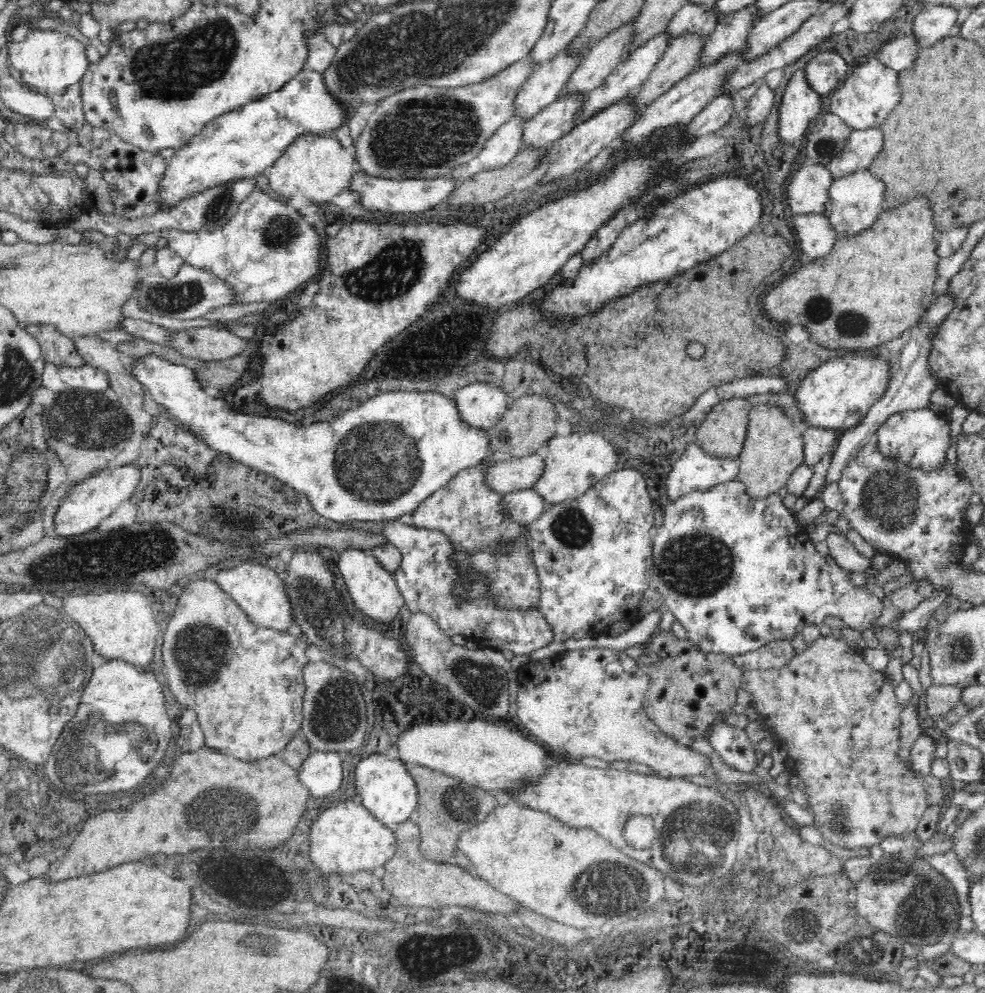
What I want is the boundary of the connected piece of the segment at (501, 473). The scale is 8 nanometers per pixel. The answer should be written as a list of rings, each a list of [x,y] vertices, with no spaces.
[[[550,440],[542,442],[536,452],[528,456],[512,457],[494,463],[487,470],[487,485],[502,494],[520,489],[532,489],[544,472],[549,442]]]

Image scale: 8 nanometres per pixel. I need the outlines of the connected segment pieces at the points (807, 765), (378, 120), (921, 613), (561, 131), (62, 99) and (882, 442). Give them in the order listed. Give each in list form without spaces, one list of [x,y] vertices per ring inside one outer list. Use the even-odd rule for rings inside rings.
[[[820,635],[814,642],[809,644],[801,653],[795,655],[788,664],[778,669],[758,669],[757,671],[745,671],[742,677],[742,689],[752,694],[752,705],[757,708],[761,723],[769,726],[768,730],[773,735],[776,744],[784,745],[787,750],[787,759],[784,764],[793,774],[797,774],[805,784],[804,792],[809,797],[808,810],[816,821],[814,827],[821,833],[824,840],[835,846],[846,849],[861,849],[879,844],[887,836],[913,836],[918,822],[922,820],[922,814],[928,809],[926,805],[926,788],[921,776],[917,776],[908,769],[905,760],[898,756],[900,746],[899,728],[900,703],[895,698],[895,687],[890,682],[886,672],[876,671],[865,662],[861,650],[848,646],[842,639],[837,640],[832,636]]]
[[[530,58],[518,60],[506,68],[502,68],[494,76],[468,84],[466,86],[408,87],[382,100],[377,101],[377,107],[367,120],[363,132],[354,141],[354,153],[362,171],[372,176],[386,178],[451,180],[451,173],[463,163],[474,159],[494,135],[501,124],[508,122],[515,115],[515,98],[534,72],[538,62]]]
[[[934,591],[930,599],[923,600],[917,609],[903,613],[902,618],[898,618],[896,622],[892,622],[892,625],[888,625],[888,627],[892,627],[897,635],[900,634],[900,631],[908,632],[918,642],[922,632],[928,626],[933,611],[938,609],[948,597],[946,591]]]
[[[563,92],[552,104],[545,106],[535,114],[531,119],[525,122],[524,125],[524,142],[528,146],[534,145],[540,151],[547,150],[549,146],[556,143],[562,136],[571,132],[576,124],[580,122],[579,116],[583,111],[585,100],[588,98],[589,92]]]
[[[81,80],[78,84],[72,84],[64,90],[64,94],[58,97],[53,116],[67,128],[81,129],[88,124],[83,112],[83,100],[81,98]]]
[[[929,408],[905,410],[892,414],[877,432],[877,445],[884,456],[896,458],[906,464],[919,466],[925,470],[938,468],[947,458],[948,446],[951,442],[950,422]]]

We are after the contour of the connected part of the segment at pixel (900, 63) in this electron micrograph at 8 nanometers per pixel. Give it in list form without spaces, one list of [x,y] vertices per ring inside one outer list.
[[[906,34],[902,38],[890,40],[877,52],[877,57],[888,67],[898,72],[912,68],[922,48],[915,34]]]

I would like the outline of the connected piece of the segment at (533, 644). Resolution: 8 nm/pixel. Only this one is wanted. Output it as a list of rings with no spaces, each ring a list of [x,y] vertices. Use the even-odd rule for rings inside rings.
[[[404,514],[400,519],[386,521],[382,534],[387,542],[401,552],[401,562],[393,572],[405,605],[414,613],[423,613],[434,620],[449,637],[466,636],[480,648],[510,650],[518,656],[530,654],[546,647],[554,640],[550,626],[541,612],[509,612],[495,608],[488,599],[470,599],[465,603],[452,595],[452,580],[456,578],[454,569],[448,565],[452,543],[439,530],[416,528],[412,514]]]

